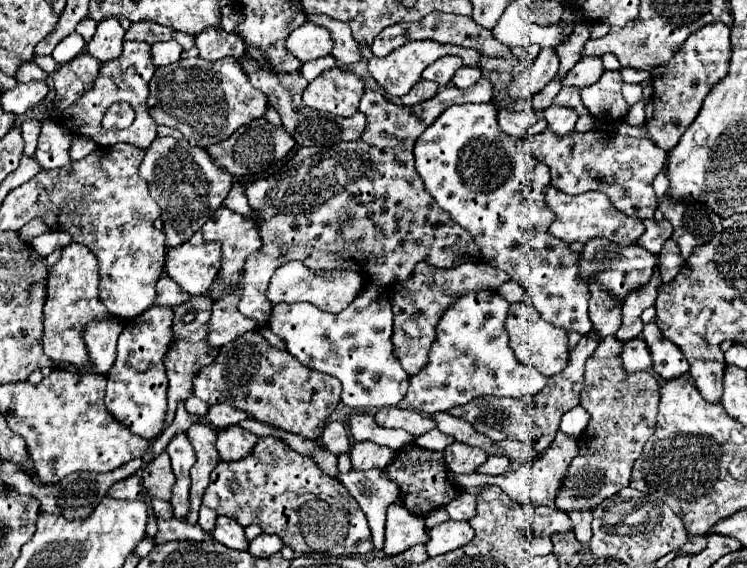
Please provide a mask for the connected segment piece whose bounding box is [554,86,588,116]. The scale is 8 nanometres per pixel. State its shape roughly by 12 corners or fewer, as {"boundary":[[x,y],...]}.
{"boundary":[[562,86],[554,102],[576,110],[588,112],[580,100],[580,88]]}

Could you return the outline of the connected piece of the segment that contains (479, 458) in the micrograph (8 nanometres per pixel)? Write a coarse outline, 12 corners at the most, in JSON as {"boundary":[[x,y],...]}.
{"boundary":[[450,444],[444,450],[454,474],[472,474],[488,458],[480,448]]}

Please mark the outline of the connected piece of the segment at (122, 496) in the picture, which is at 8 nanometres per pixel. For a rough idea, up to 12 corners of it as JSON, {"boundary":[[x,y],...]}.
{"boundary":[[138,476],[116,482],[110,498],[132,500],[142,498],[142,484]]}

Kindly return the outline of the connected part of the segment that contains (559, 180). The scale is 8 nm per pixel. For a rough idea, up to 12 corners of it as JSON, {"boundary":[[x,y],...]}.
{"boundary":[[598,130],[528,140],[566,194],[654,218],[666,152]]}

